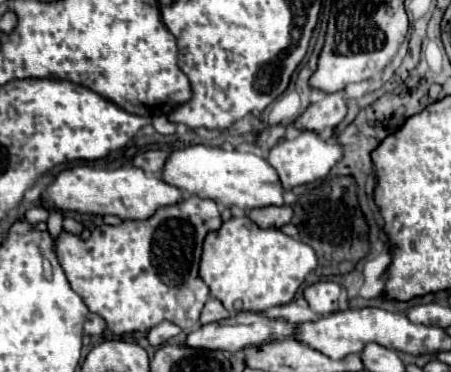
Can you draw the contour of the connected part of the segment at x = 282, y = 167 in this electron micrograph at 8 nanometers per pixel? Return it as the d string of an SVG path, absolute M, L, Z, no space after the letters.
M310 130L300 132L300 136L294 140L280 140L268 154L268 162L278 172L278 178L280 178L280 184L284 190L324 178L340 158L342 158L342 146L338 142L320 140L318 134L310 132Z

